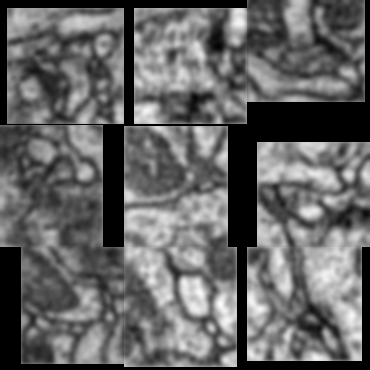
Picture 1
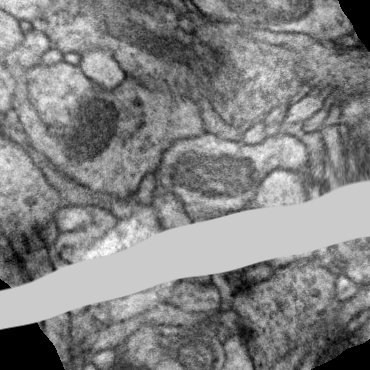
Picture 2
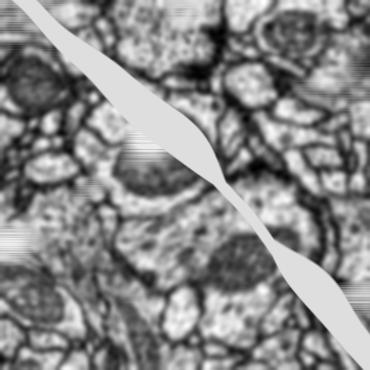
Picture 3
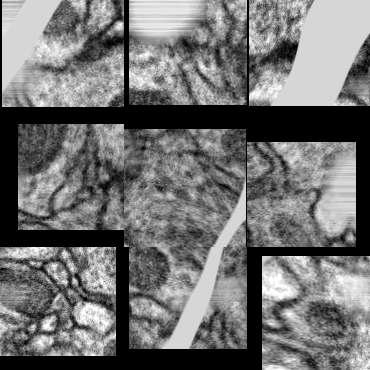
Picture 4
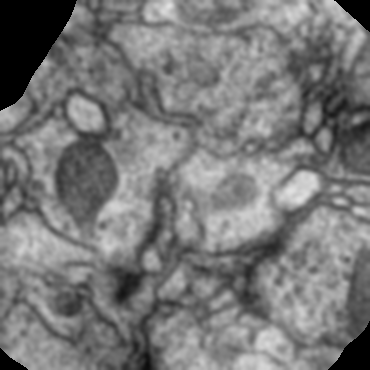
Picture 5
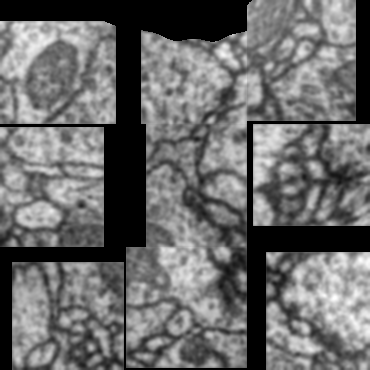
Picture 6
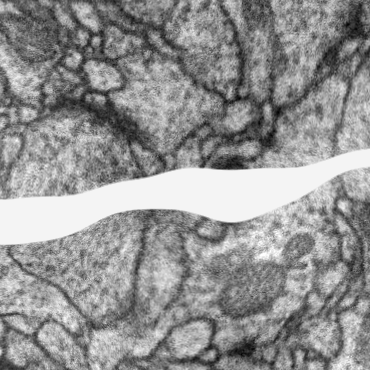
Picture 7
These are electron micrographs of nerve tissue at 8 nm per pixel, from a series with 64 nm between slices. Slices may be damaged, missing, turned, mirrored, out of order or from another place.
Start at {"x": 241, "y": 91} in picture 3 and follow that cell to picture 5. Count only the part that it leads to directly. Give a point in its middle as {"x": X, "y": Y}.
{"x": 204, "y": 286}

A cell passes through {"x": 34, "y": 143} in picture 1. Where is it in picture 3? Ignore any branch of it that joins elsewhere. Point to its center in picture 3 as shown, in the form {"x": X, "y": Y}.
{"x": 53, "y": 167}

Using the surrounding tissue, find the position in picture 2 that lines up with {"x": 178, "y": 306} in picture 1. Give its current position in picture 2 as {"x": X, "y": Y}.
{"x": 108, "y": 53}

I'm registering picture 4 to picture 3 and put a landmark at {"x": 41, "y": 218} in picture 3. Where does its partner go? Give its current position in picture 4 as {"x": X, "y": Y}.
{"x": 153, "y": 188}

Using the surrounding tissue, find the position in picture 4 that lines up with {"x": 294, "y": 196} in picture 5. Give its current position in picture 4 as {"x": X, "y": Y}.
{"x": 96, "y": 313}

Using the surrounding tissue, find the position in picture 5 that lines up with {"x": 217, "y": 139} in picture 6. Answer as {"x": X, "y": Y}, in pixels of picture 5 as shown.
{"x": 226, "y": 173}

